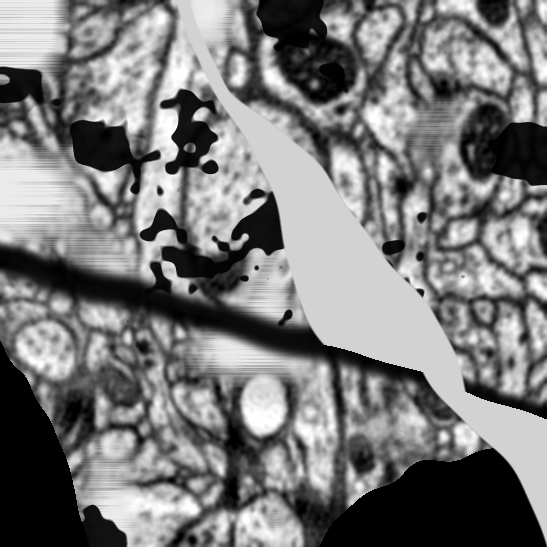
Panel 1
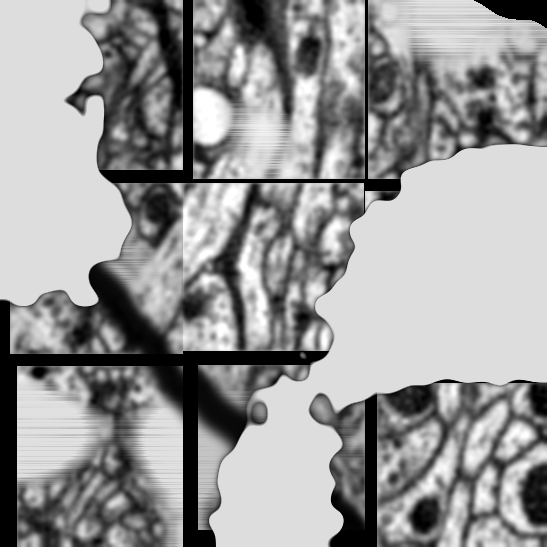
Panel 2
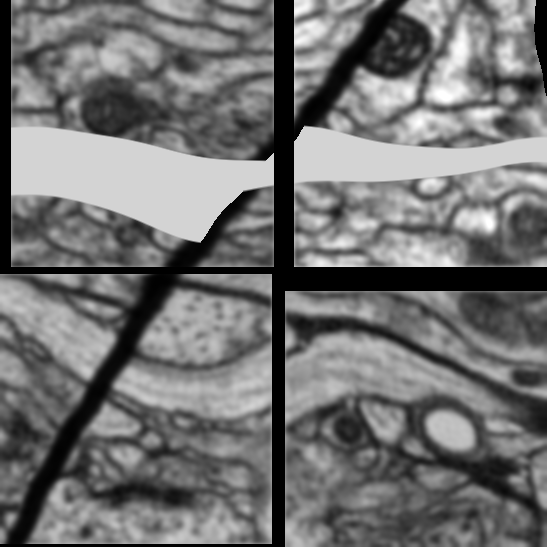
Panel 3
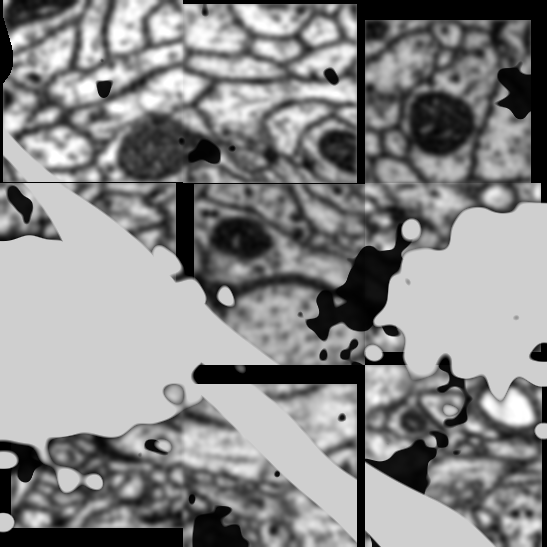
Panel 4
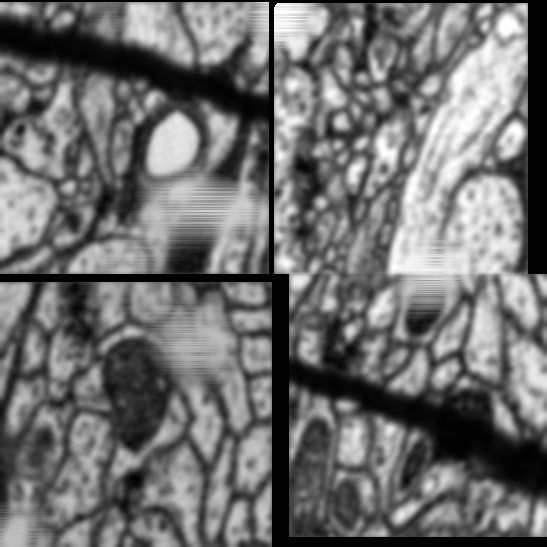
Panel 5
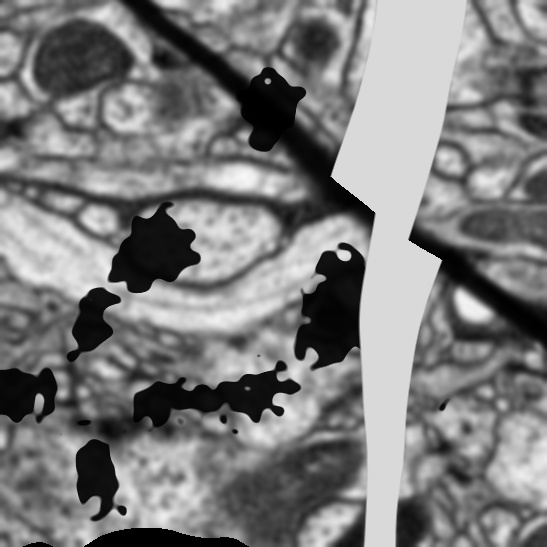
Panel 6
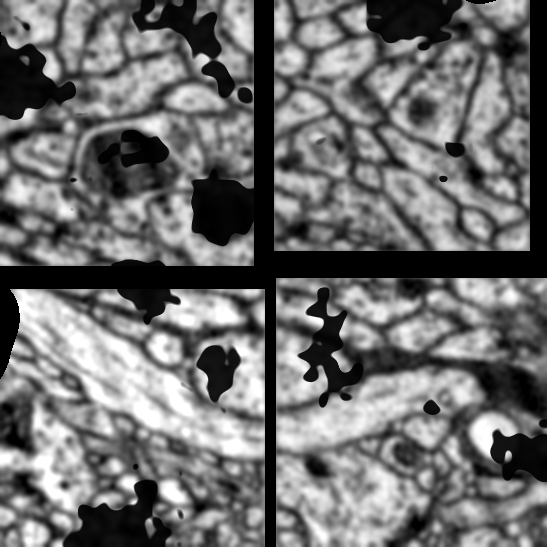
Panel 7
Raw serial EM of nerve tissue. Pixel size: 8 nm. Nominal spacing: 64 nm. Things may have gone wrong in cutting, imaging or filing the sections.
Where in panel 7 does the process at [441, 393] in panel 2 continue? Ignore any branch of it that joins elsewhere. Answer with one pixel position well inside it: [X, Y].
[370, 150]

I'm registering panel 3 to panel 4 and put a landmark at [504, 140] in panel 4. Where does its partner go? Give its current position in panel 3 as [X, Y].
[462, 62]

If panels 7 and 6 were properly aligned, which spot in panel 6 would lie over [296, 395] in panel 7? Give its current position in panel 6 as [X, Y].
[228, 269]

